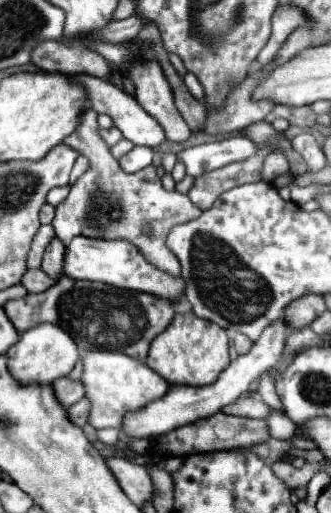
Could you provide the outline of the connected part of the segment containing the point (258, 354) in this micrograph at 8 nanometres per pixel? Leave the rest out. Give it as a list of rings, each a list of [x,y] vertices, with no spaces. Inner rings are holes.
[[[277,320],[271,326],[267,326],[267,330],[263,330],[261,338],[253,344],[251,352],[245,356],[239,356],[235,362],[231,362],[217,378],[217,382],[209,384],[209,386],[201,386],[201,388],[193,388],[193,386],[171,386],[167,390],[165,396],[149,402],[147,406],[133,410],[129,414],[123,416],[123,426],[121,430],[131,436],[131,438],[153,438],[153,436],[161,436],[167,434],[179,426],[191,424],[195,420],[207,418],[215,412],[221,412],[223,406],[235,402],[235,398],[247,394],[251,390],[251,386],[259,380],[259,376],[263,372],[269,372],[271,368],[279,366],[281,360],[281,352],[285,348],[285,338],[287,338],[289,326],[285,326],[285,320]]]

